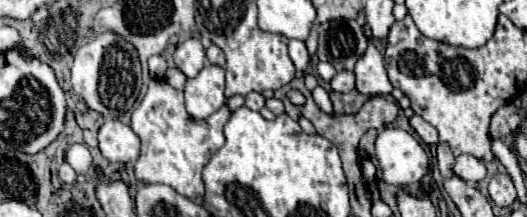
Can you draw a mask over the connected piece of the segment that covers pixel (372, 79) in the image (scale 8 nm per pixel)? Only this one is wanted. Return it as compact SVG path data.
M364 26L366 36L370 40L368 50L364 52L364 56L358 60L354 74L356 74L356 90L360 94L366 96L388 96L392 92L392 84L386 76L384 70L384 58L382 54L376 50L376 46L372 44L372 36L370 36L370 28Z

